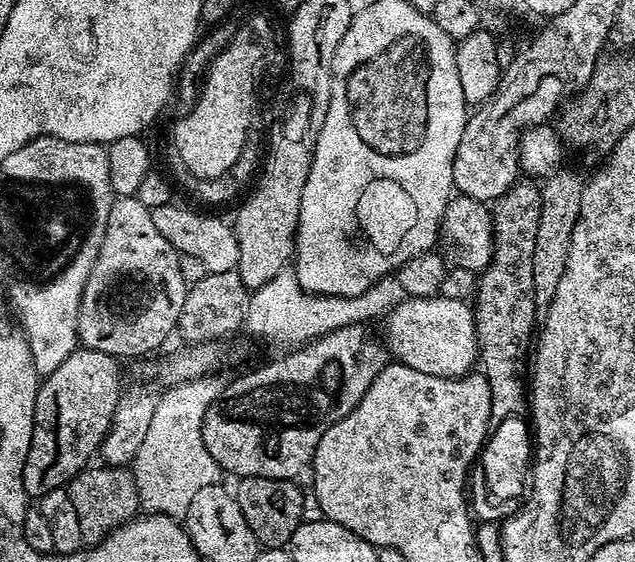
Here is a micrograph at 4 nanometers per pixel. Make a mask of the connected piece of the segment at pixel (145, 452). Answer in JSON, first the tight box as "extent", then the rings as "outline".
{"extent":[131,374,223,517],"outline":[[[210,374],[198,380],[181,380],[174,388],[160,393],[143,446],[139,447],[131,463],[137,503],[146,513],[184,517],[191,498],[203,486],[218,483],[219,469],[215,458],[211,458],[207,446],[203,446],[203,418],[211,402],[221,396],[222,387],[223,380],[217,374]]]}

